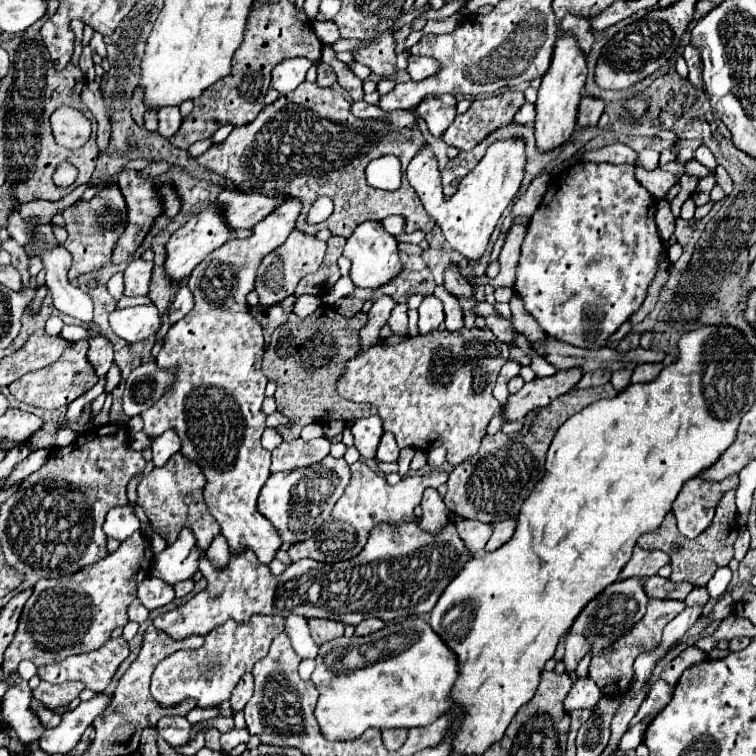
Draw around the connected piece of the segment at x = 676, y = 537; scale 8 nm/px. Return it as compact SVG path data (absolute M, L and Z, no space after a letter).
M728 489L720 497L712 523L696 539L686 539L684 535L680 535L674 513L668 513L664 517L664 523L654 533L646 533L638 539L638 547L642 547L646 551L654 551L654 549L664 551L670 557L670 565L672 565L670 579L672 581L688 581L696 587L704 587L708 583L708 579L714 575L714 571L722 565L728 565L728 561L734 555L733 545L738 537L738 513L736 513L736 505L734 505L734 493L736 493L736 489Z

